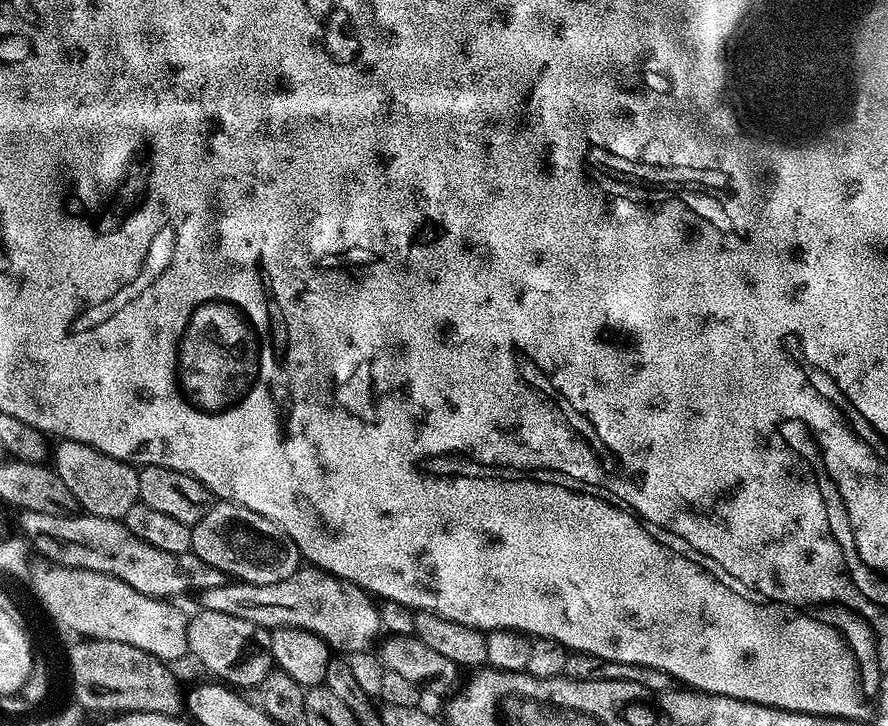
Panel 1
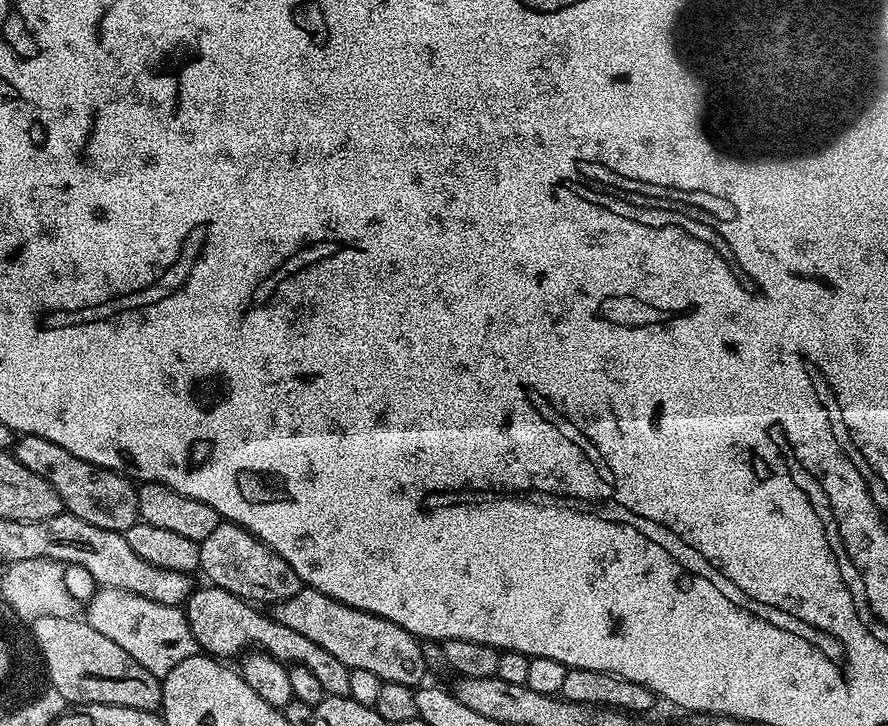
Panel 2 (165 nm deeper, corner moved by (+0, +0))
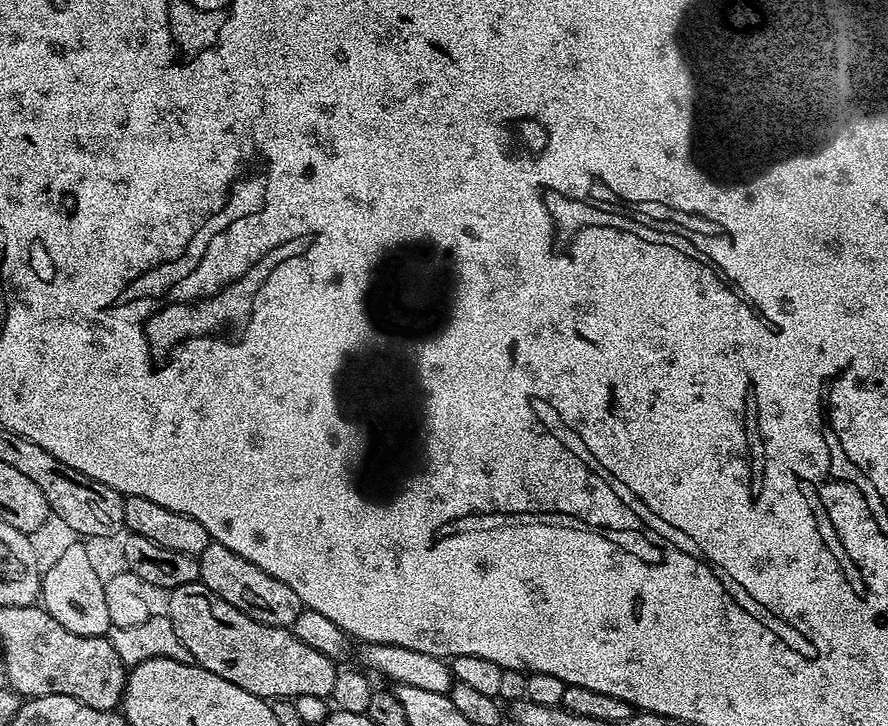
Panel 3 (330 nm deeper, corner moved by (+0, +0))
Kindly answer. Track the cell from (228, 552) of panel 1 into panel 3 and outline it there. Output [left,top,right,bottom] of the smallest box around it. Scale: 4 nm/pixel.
[199,542,302,628]

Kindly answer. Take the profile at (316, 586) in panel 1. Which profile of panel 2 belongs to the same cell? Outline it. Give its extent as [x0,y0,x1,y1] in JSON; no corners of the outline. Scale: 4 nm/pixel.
[270,586,426,686]

